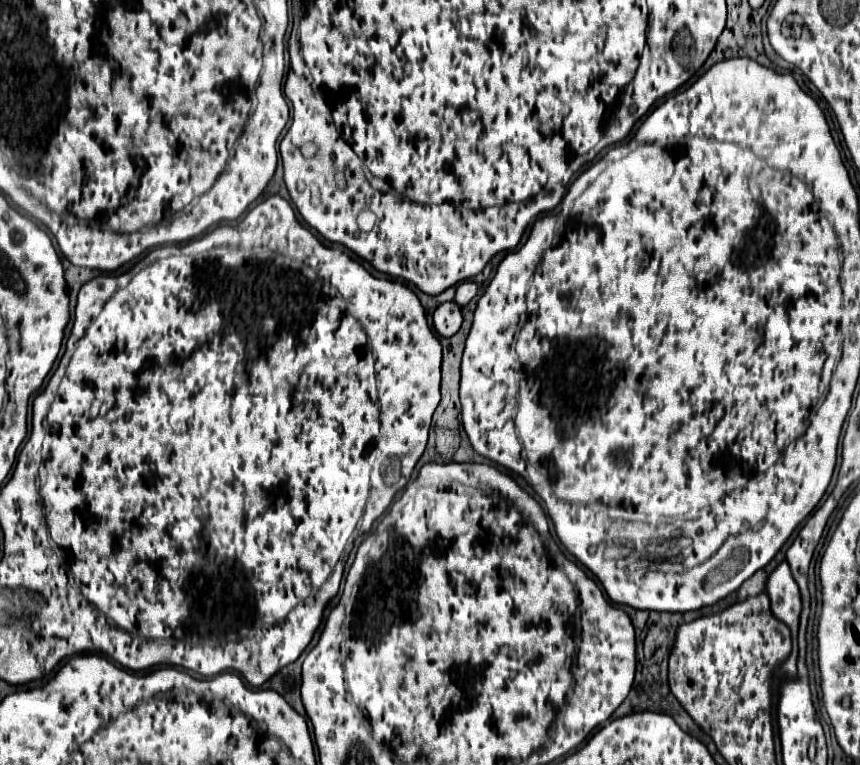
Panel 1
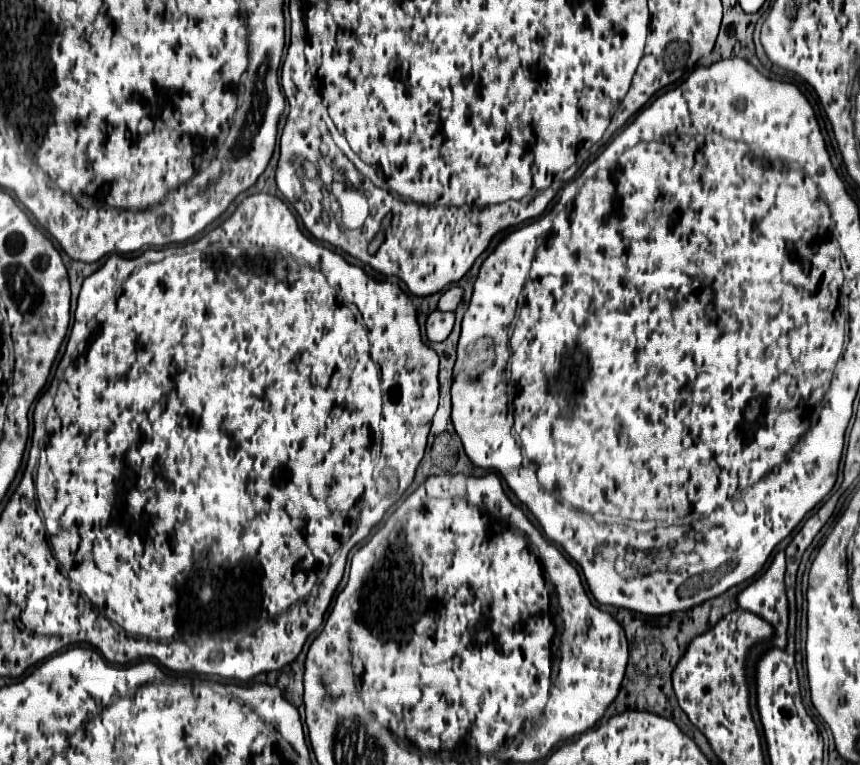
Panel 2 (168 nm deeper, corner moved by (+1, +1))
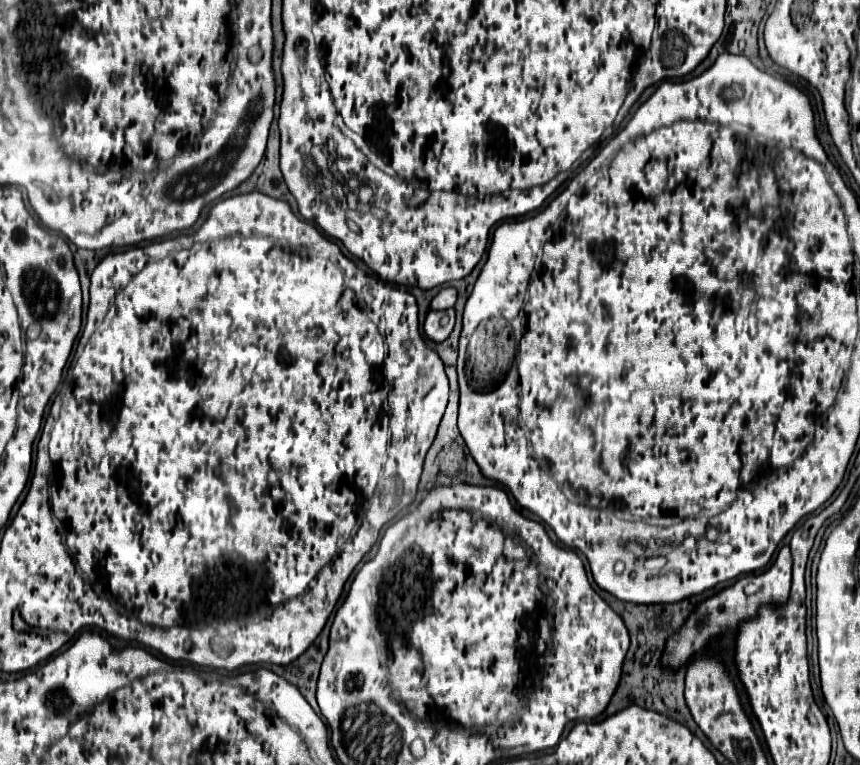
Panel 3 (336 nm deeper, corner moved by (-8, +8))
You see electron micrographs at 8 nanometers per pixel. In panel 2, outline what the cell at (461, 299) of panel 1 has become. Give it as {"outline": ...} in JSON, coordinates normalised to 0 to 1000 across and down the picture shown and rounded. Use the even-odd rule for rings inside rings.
{"outline":[[[524,375],[524,378],[515,380],[515,386],[513,386],[510,396],[508,396],[508,404],[510,407],[529,407],[534,393],[536,393],[536,386],[538,386],[538,380],[534,375]]]}

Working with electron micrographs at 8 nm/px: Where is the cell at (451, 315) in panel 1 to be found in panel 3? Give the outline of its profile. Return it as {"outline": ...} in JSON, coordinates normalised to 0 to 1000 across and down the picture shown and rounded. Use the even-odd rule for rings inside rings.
{"outline":[[[528,403],[500,405],[500,410],[495,413],[495,421],[493,421],[493,437],[505,447],[516,447],[528,429],[528,418],[530,418]]]}

